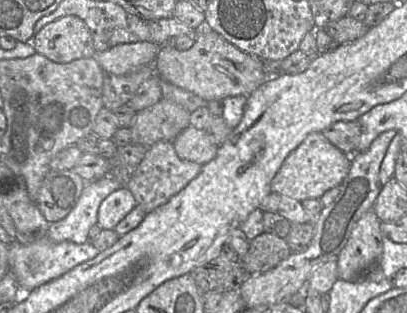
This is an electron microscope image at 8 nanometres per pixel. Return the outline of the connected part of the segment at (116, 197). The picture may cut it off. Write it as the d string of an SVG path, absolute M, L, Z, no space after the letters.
M121 188L107 196L100 204L97 225L102 230L113 230L136 206L132 193L127 188Z

